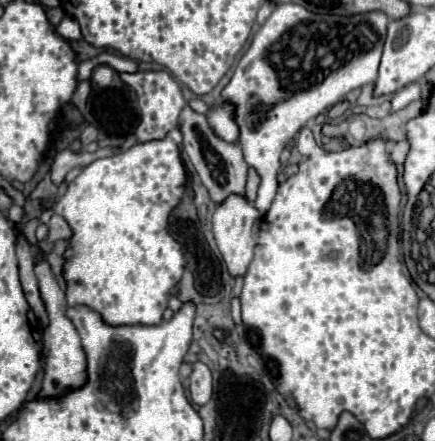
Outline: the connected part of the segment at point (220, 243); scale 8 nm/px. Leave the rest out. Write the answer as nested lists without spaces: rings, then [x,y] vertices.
[[[229,196],[223,204],[217,206],[213,214],[213,234],[217,248],[227,264],[227,270],[233,278],[241,278],[247,274],[247,266],[251,264],[253,258],[253,222],[257,220],[259,212],[241,196]]]

